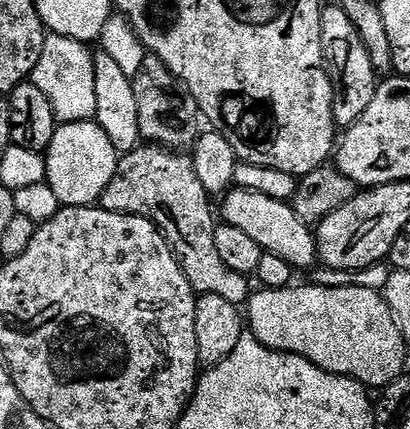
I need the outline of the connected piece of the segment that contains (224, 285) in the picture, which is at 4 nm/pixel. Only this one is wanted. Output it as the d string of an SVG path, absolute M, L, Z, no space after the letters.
M151 142L123 153L116 161L114 178L110 178L110 186L106 186L98 204L111 212L145 216L154 221L172 247L193 292L200 296L218 294L218 298L226 298L226 302L247 305L249 277L238 274L238 270L230 270L214 246L214 230L218 223L214 204L202 182L198 182L191 155Z

